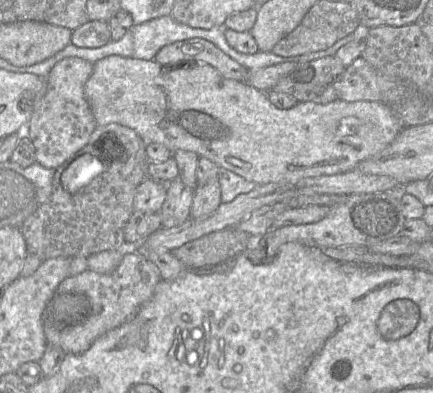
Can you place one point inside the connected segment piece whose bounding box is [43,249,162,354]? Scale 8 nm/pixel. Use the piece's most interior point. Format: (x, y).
(85, 306)

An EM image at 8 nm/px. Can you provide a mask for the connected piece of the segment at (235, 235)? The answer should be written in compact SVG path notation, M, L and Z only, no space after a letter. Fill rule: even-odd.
M226 228L186 242L171 251L187 268L216 266L245 252L251 237L235 228Z

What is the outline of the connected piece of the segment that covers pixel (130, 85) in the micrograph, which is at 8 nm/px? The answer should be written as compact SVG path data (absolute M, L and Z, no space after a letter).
M110 55L104 57L93 65L93 71L84 86L87 102L92 110L98 126L109 123L118 123L132 128L145 143L159 143L166 146L172 153L177 150L186 150L196 153L199 157L206 157L219 167L230 170L247 181L257 185L277 183L294 186L304 178L338 175L349 172L357 165L384 150L401 132L403 126L396 116L393 108L378 101L347 102L337 99L328 104L315 102L297 102L292 108L279 109L269 100L267 93L249 85L245 81L237 81L223 77L214 67L206 63L187 62L181 66L162 65L157 61Z

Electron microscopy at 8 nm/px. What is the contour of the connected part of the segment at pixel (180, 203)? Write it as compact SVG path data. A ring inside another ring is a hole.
M180 176L167 184L166 199L159 211L164 228L181 225L190 217L194 189L186 186Z

